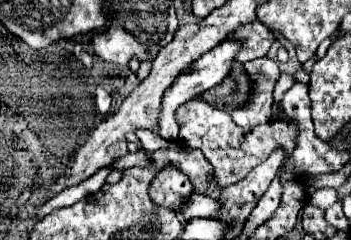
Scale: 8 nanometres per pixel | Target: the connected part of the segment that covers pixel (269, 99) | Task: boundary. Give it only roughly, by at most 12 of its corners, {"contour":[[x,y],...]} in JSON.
{"contour":[[276,61],[244,63],[250,99],[232,111],[236,125],[250,129],[272,117],[280,77]]}

